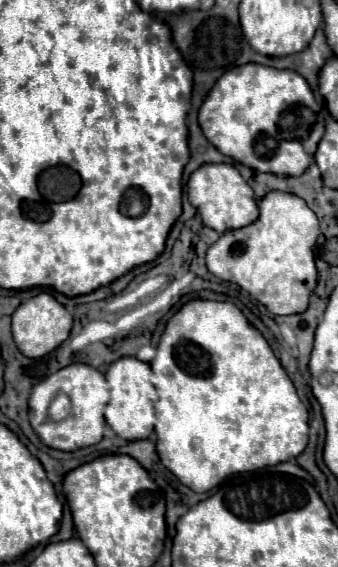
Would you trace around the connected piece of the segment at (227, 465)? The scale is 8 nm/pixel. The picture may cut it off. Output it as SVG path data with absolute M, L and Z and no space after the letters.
M190 300L186 302L168 322L166 328L160 336L156 356L150 362L152 368L152 384L158 392L158 402L156 402L156 452L164 468L168 468L184 486L188 486L194 492L208 492L216 484L220 484L224 478L232 474L242 474L242 472L254 472L266 466L276 466L280 462L288 462L298 458L306 444L308 444L308 408L302 404L302 400L296 394L296 388L292 380L288 378L286 370L282 368L280 360L274 356L272 348L264 340L264 336L248 322L248 318L240 312L240 308L232 302L216 302L216 300Z

